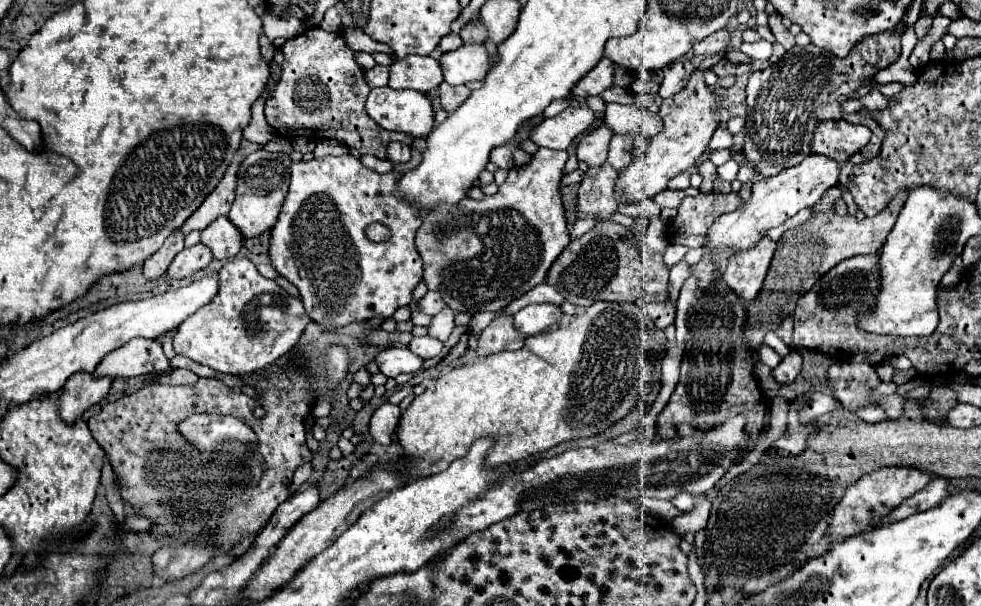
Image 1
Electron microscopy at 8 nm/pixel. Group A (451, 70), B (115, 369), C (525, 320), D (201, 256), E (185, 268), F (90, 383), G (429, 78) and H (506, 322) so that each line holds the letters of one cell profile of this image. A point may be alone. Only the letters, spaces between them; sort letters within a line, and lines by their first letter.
A
B
C
D E
F
G
H

